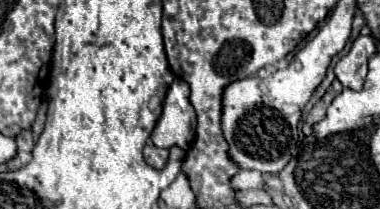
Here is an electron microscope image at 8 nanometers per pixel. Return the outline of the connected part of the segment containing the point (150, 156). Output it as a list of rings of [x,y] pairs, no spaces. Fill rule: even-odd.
[[[148,141],[148,145],[144,147],[144,159],[150,167],[154,169],[162,169],[166,165],[166,159],[168,159],[168,149],[160,149],[160,147],[154,147],[154,143]]]

